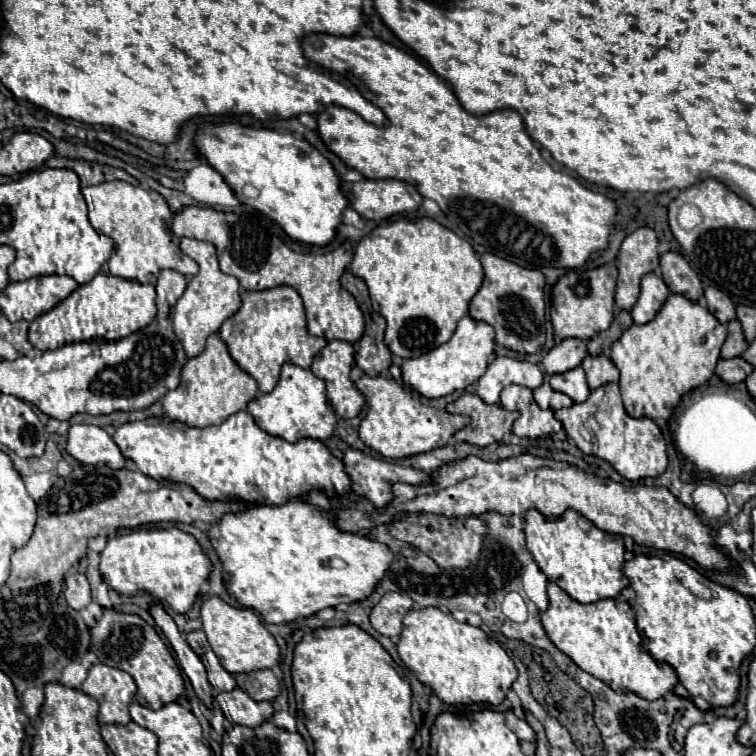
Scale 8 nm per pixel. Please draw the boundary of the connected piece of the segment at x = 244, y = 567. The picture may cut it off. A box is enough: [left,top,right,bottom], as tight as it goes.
[208,500,394,624]

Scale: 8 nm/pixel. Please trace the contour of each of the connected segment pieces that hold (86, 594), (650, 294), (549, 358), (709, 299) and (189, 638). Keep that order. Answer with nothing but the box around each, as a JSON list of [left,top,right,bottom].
[[64,572,92,610],[632,272,670,324],[542,338,588,374],[704,286,736,324],[186,630,208,656]]

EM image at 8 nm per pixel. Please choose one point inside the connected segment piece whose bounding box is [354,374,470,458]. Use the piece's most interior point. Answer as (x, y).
(398, 424)

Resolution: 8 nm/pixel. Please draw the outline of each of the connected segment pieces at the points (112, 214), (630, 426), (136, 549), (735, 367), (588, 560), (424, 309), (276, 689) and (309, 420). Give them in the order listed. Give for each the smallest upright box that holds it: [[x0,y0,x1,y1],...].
[[82,180,198,286],[534,374,668,480],[100,528,212,614],[716,358,754,384],[526,510,630,604],[350,218,484,358],[236,670,280,702],[246,362,336,442]]

